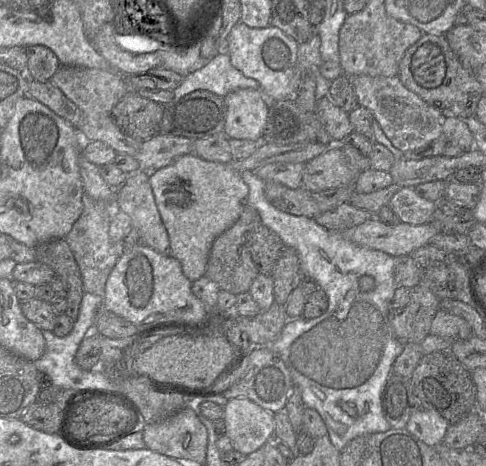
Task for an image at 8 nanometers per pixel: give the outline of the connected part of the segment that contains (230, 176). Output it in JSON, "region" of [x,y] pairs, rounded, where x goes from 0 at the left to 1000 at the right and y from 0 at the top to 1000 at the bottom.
{"region":[[[397,328],[370,335],[342,358],[307,369],[307,391],[346,498],[352,549],[372,564],[377,586],[397,605],[422,590],[440,515],[492,468],[512,414],[510,399],[496,380],[496,369],[481,365],[471,352],[426,345]]]}

